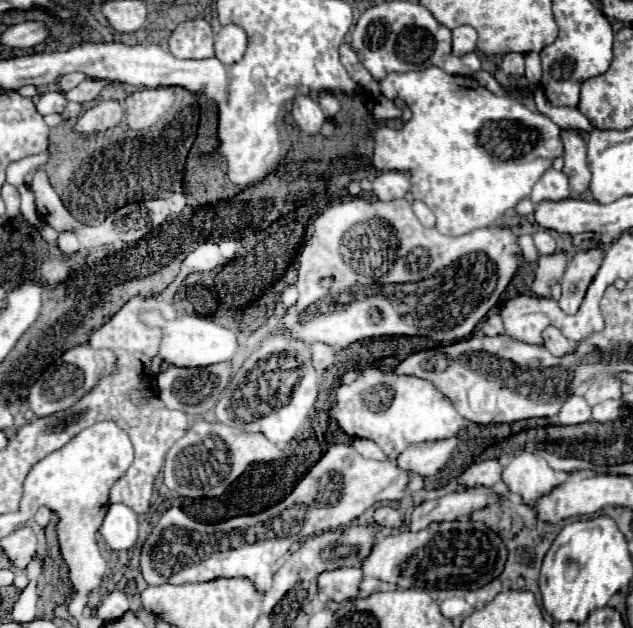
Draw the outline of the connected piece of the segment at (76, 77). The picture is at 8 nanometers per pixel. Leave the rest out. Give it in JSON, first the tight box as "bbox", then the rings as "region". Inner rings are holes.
{"bbox":[58,73,86,91],"region":[[[68,73],[68,75],[64,75],[60,81],[58,81],[58,87],[60,87],[60,91],[70,91],[70,89],[74,89],[78,83],[82,83],[86,79],[86,75],[84,73]]]}

